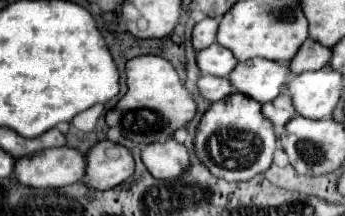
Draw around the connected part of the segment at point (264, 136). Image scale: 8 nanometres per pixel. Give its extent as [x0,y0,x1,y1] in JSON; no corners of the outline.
[193,92,275,182]

